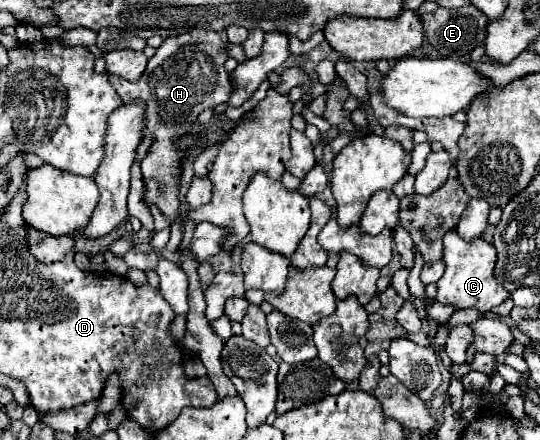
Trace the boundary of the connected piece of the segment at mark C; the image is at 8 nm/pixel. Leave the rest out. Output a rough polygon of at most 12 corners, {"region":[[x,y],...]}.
{"region":[[455,230],[443,238],[437,302],[481,314],[511,294],[497,282],[497,252]]}

